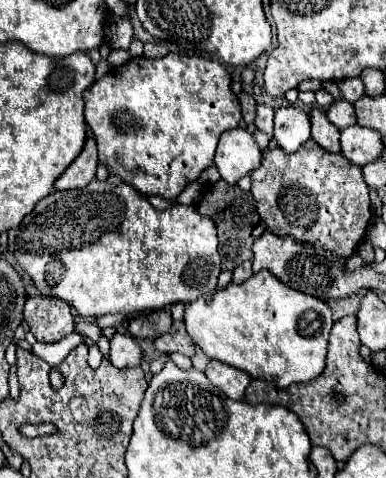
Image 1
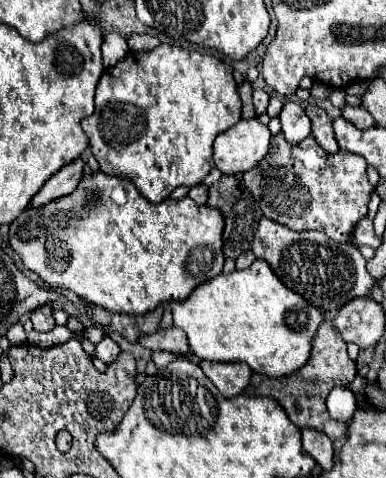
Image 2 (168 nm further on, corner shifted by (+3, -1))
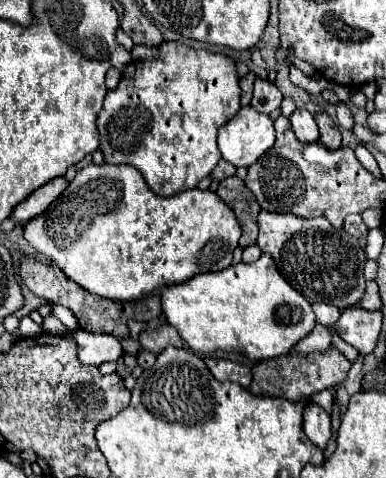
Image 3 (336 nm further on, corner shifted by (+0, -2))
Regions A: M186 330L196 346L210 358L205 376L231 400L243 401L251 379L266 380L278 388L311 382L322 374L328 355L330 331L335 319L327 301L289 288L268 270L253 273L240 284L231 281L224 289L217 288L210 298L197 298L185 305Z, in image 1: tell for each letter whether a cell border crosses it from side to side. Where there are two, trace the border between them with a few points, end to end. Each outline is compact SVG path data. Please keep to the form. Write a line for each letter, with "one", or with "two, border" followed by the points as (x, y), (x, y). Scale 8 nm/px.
A: two, border (211, 359), (219, 359), (223, 363), (242, 369), (250, 379)

